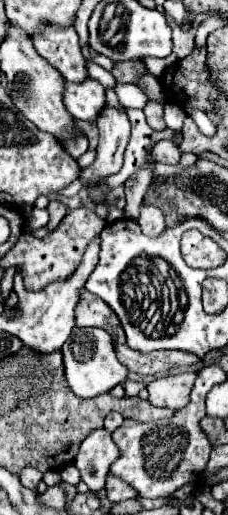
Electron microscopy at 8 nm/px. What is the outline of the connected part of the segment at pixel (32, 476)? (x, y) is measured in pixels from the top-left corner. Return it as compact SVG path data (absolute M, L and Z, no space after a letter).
M23 468L21 470L21 474L19 474L19 480L21 480L21 484L23 486L27 486L27 488L37 488L37 484L41 482L41 478L43 478L43 474L41 472L37 472L35 468Z

